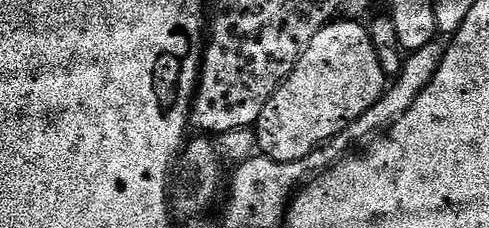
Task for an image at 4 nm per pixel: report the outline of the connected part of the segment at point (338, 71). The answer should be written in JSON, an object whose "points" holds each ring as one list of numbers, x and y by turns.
{"points":[[337,18,306,45,284,84,266,101,266,109,262,109,254,128,259,154,283,163,307,160,313,151,362,117,384,95,385,86,386,78,367,26]]}

